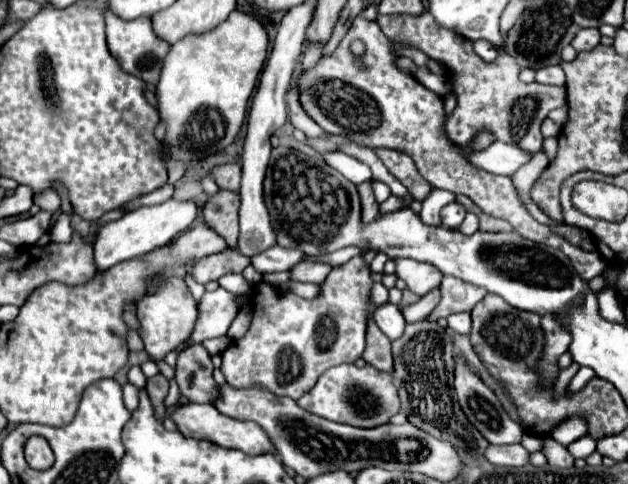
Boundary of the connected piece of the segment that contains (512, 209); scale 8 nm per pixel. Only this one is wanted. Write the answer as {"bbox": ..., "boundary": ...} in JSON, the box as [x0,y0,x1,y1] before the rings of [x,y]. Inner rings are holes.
{"bbox":[298,16,606,280],"boundary":[[[356,16],[352,28],[346,32],[344,40],[340,40],[338,48],[332,54],[322,56],[314,68],[306,70],[298,78],[300,106],[320,128],[330,134],[344,136],[360,146],[388,148],[408,154],[414,160],[418,172],[432,186],[452,194],[464,194],[486,214],[508,220],[520,236],[562,250],[584,280],[598,276],[606,268],[606,262],[598,252],[584,252],[550,232],[548,226],[536,222],[522,206],[508,176],[494,176],[486,170],[474,168],[464,158],[460,146],[452,146],[440,136],[444,120],[442,96],[424,88],[416,78],[400,72],[394,66],[394,60],[396,56],[390,52],[390,44],[386,44],[386,36],[380,26],[362,16]],[[354,40],[362,40],[366,46],[362,62],[368,66],[368,70],[360,70],[354,54],[350,52]]]}

